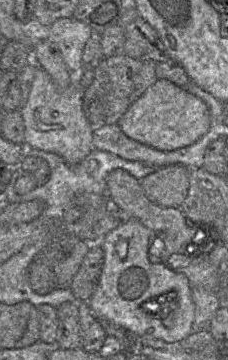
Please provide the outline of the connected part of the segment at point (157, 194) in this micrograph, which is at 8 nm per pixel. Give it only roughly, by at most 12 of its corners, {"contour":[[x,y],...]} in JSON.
{"contour":[[170,164],[139,181],[151,201],[180,207],[189,169]]}

